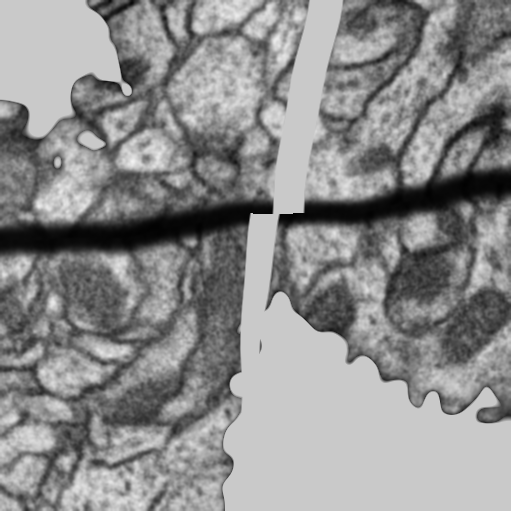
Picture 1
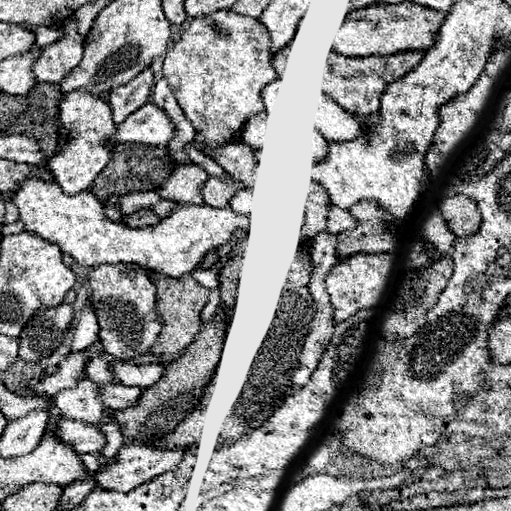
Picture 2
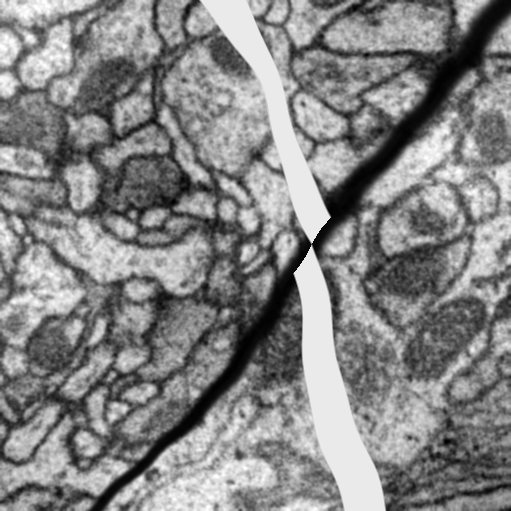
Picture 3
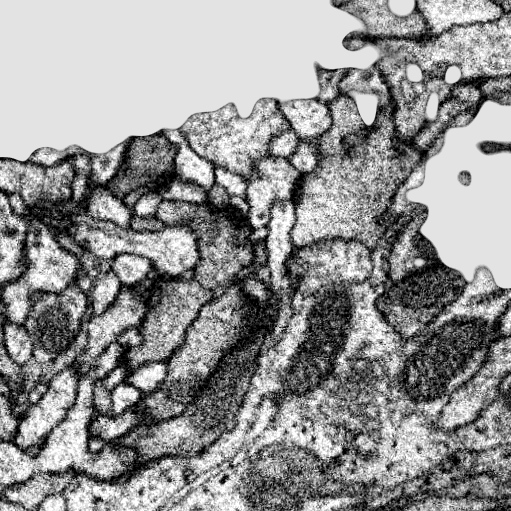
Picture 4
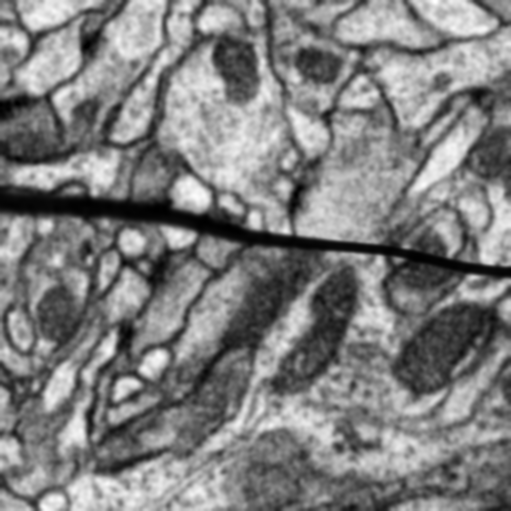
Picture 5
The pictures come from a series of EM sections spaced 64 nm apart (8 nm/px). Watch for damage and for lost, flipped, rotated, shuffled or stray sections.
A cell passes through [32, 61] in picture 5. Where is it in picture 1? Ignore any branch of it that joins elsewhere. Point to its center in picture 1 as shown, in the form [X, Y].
[72, 175]

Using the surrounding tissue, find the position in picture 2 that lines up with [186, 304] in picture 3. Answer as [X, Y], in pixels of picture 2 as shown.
[180, 285]

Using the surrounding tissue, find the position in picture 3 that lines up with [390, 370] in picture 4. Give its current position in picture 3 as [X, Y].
[390, 353]

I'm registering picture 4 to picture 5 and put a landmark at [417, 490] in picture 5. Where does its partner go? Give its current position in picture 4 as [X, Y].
[416, 496]

